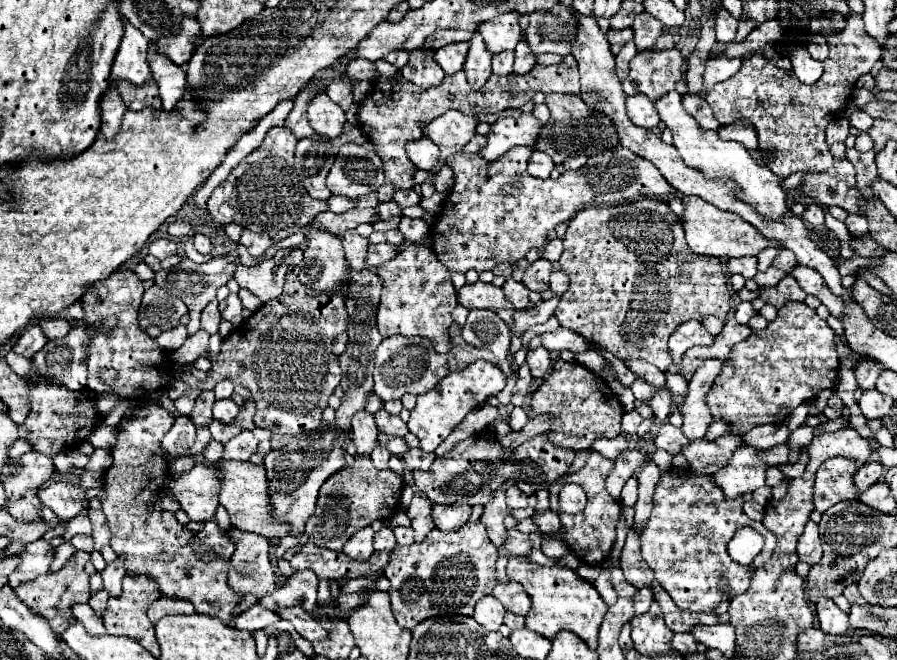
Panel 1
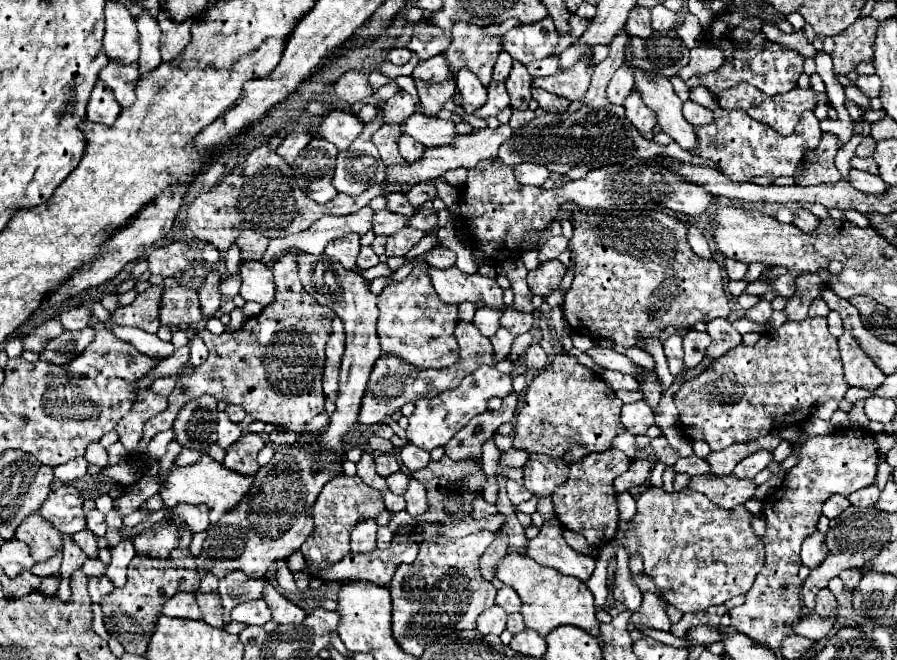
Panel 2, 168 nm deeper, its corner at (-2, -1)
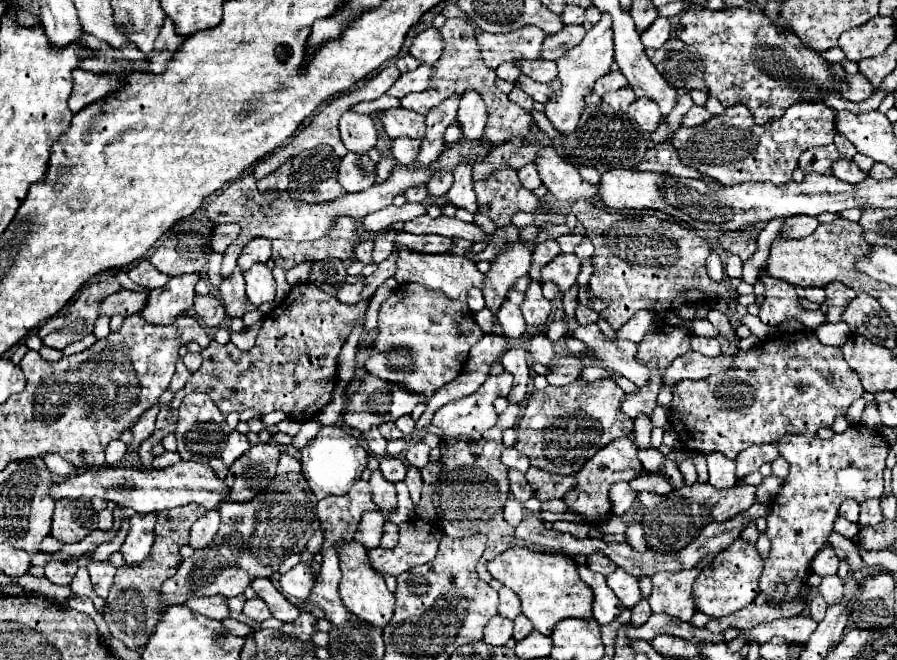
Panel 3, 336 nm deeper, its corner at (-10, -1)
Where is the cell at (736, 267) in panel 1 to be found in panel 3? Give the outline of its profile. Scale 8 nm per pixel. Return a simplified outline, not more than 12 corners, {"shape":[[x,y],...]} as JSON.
{"shape":[[728,256],[726,274],[732,280],[742,278],[742,260]]}

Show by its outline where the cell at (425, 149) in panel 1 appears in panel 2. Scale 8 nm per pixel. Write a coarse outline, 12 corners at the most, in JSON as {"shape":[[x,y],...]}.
{"shape":[[408,134],[400,136],[400,156],[410,164],[422,158],[426,146]]}

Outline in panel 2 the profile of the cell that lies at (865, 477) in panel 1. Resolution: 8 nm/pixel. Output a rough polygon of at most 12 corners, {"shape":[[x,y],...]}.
{"shape":[[876,484],[848,496],[854,506],[872,506],[880,496]]}

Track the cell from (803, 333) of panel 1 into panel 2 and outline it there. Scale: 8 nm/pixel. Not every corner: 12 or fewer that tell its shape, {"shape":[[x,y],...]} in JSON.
{"shape":[[826,318],[738,344],[674,394],[712,450],[800,424],[848,384]]}

